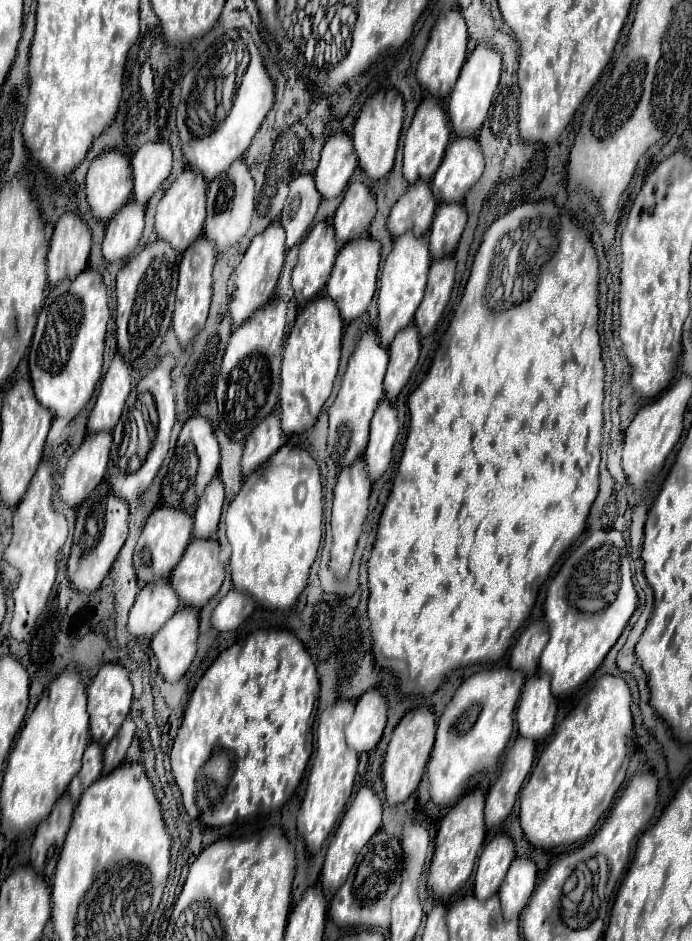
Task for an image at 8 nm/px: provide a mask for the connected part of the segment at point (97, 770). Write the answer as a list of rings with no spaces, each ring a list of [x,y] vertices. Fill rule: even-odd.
[[[90,743],[84,751],[84,761],[82,761],[82,769],[80,773],[72,779],[70,787],[68,787],[68,795],[72,799],[72,803],[76,805],[82,797],[82,793],[102,775],[102,747],[96,743]]]

